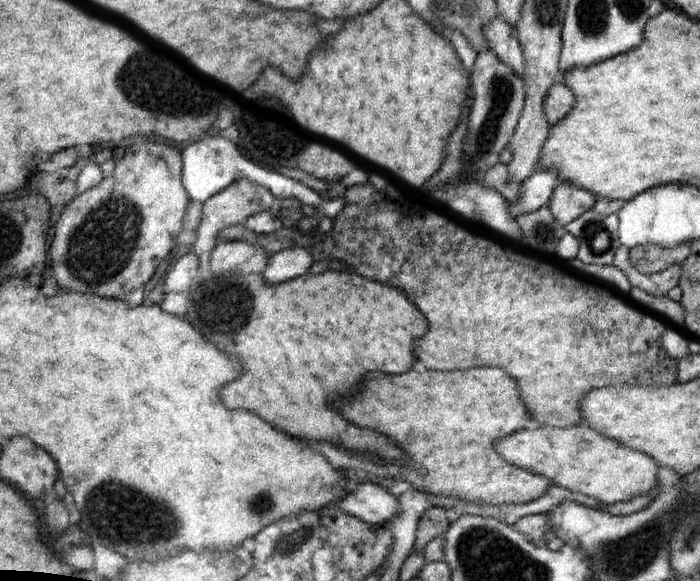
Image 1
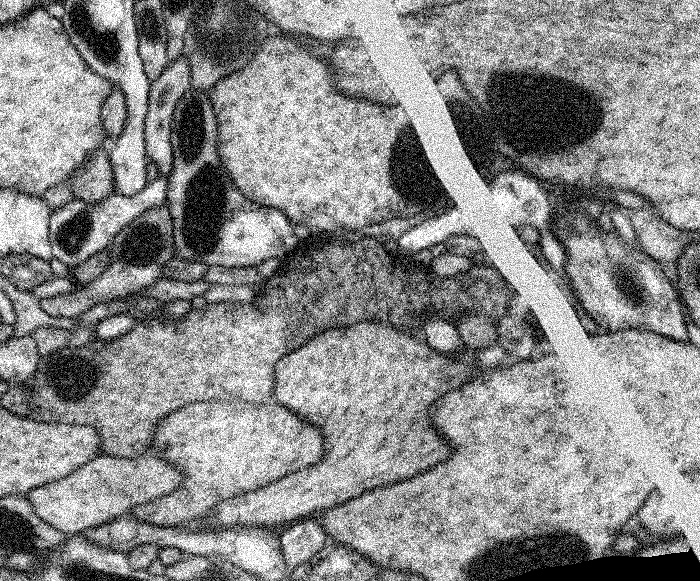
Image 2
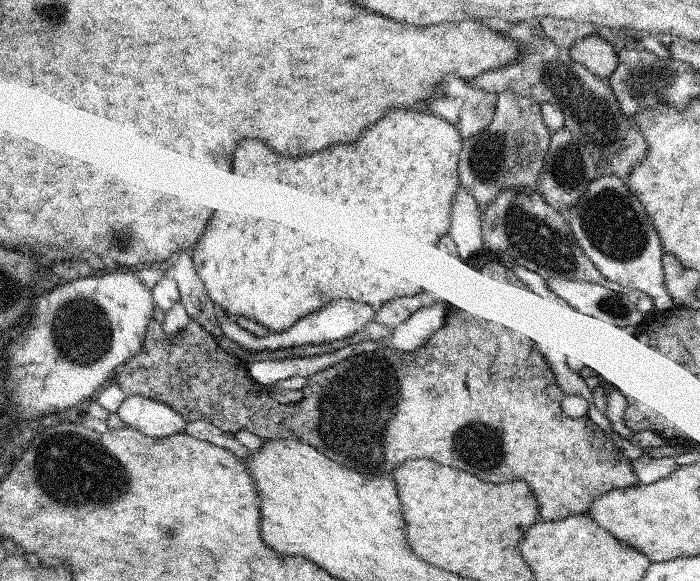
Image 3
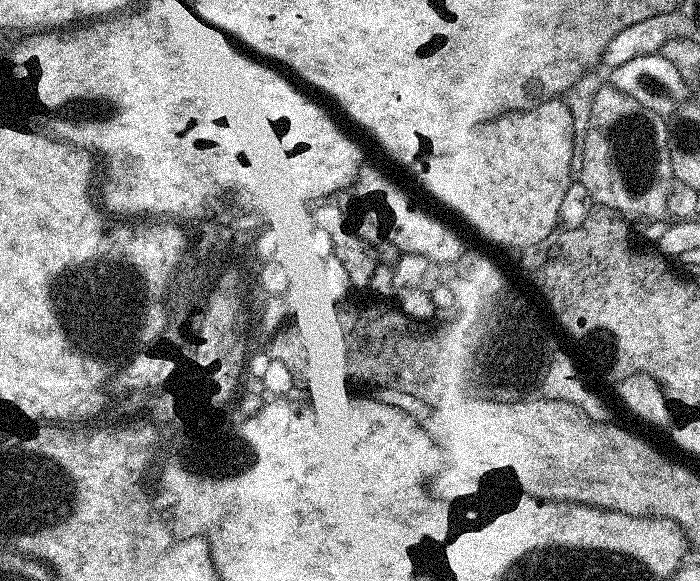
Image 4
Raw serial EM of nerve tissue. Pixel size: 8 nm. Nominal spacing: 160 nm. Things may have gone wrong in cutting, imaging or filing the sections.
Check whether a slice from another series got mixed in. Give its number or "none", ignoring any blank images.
none

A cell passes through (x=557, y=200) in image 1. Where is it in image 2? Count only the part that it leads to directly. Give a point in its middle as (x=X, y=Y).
(x=90, y=180)

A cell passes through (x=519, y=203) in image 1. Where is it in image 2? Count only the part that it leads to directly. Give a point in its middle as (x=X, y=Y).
(x=100, y=22)

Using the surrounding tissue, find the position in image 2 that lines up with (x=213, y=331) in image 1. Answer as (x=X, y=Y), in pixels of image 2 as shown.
(x=483, y=376)

